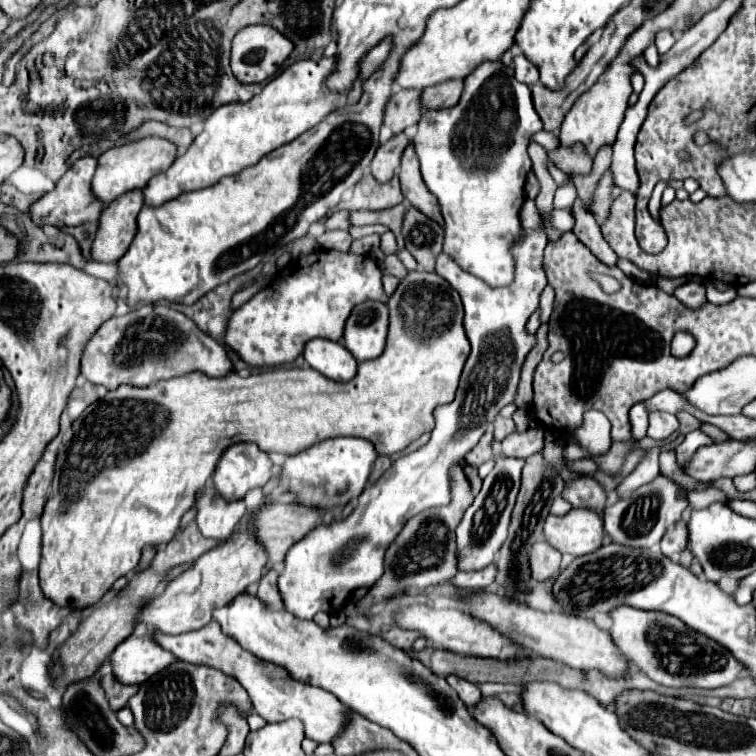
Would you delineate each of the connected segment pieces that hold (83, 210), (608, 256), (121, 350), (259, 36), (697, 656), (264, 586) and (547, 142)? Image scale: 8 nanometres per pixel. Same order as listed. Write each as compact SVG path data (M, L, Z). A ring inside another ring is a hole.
M93 156L79 158L65 172L65 176L57 182L53 192L47 192L43 198L39 198L37 202L31 204L29 216L31 216L33 224L63 228L63 226L79 226L83 222L97 222L99 214L103 210L103 204L97 204L97 200L93 200L93 194L89 192L89 182L95 174L95 166L97 166L97 160Z
M577 198L571 206L571 214L575 218L573 224L573 234L607 266L617 266L617 254L613 252L613 248L607 244L607 240L601 234L599 224L593 220L593 214L585 208L585 204L581 202L581 198Z
M159 304L143 306L103 322L85 344L81 356L81 376L93 384L103 384L109 390L119 384L149 386L157 380L167 380L193 370L213 378L225 376L225 372L231 370L231 360L227 358L225 348L203 334L191 318Z
M261 24L245 26L233 38L231 70L241 84L259 84L275 74L275 70L283 64L283 60L291 54L291 50L293 44L289 44L289 40L285 40L285 36L281 36L277 30Z
M621 606L611 612L611 618L613 626L609 632L613 640L617 640L617 648L621 648L625 658L629 658L635 668L663 686L721 688L747 674L747 666L739 662L725 646L687 628L673 616Z
M267 570L261 580L259 580L259 600L269 608L269 610L285 610L285 604L281 600L279 588L277 588L277 572Z
M539 130L537 134L533 134L533 142L541 144L547 152L553 152L555 148L559 148L559 138L553 132L547 132L547 130Z

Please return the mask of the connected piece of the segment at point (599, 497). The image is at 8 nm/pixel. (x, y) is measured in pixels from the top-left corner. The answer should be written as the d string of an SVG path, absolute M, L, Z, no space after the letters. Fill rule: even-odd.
M579 476L577 480L567 482L561 496L575 508L583 506L583 508L593 508L593 510L601 510L607 498L601 484L593 476Z

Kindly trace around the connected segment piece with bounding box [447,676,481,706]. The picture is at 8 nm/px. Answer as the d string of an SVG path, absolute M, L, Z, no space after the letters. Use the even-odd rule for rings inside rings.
M449 676L447 678L449 686L459 694L459 698L465 702L465 706L475 706L479 700L481 700L481 692L475 684L469 684L457 676Z

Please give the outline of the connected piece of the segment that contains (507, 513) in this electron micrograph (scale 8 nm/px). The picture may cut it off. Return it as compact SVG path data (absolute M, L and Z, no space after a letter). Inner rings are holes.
M503 458L495 462L495 468L483 480L483 488L473 500L471 508L465 512L463 520L457 526L457 566L461 572L483 570L495 562L497 552L507 536L507 526L511 518L511 510L515 506L515 498L521 484L521 468L523 460L519 458Z

